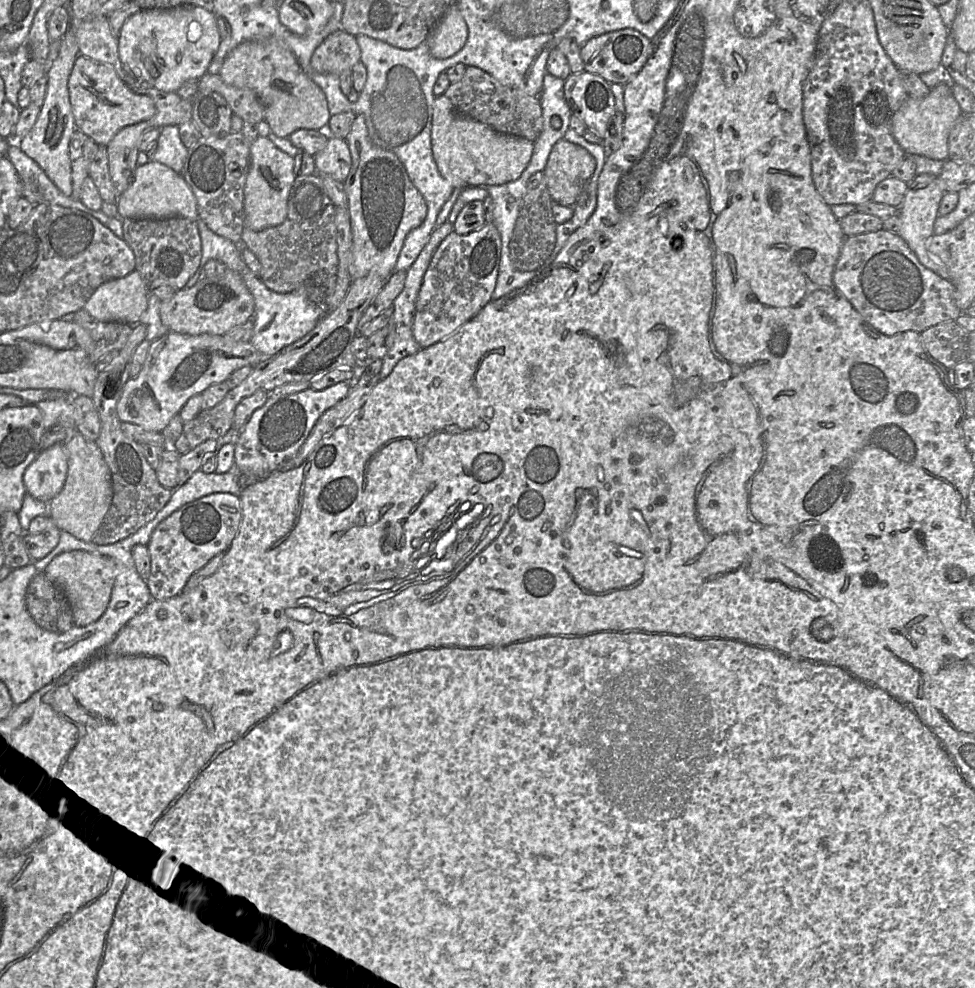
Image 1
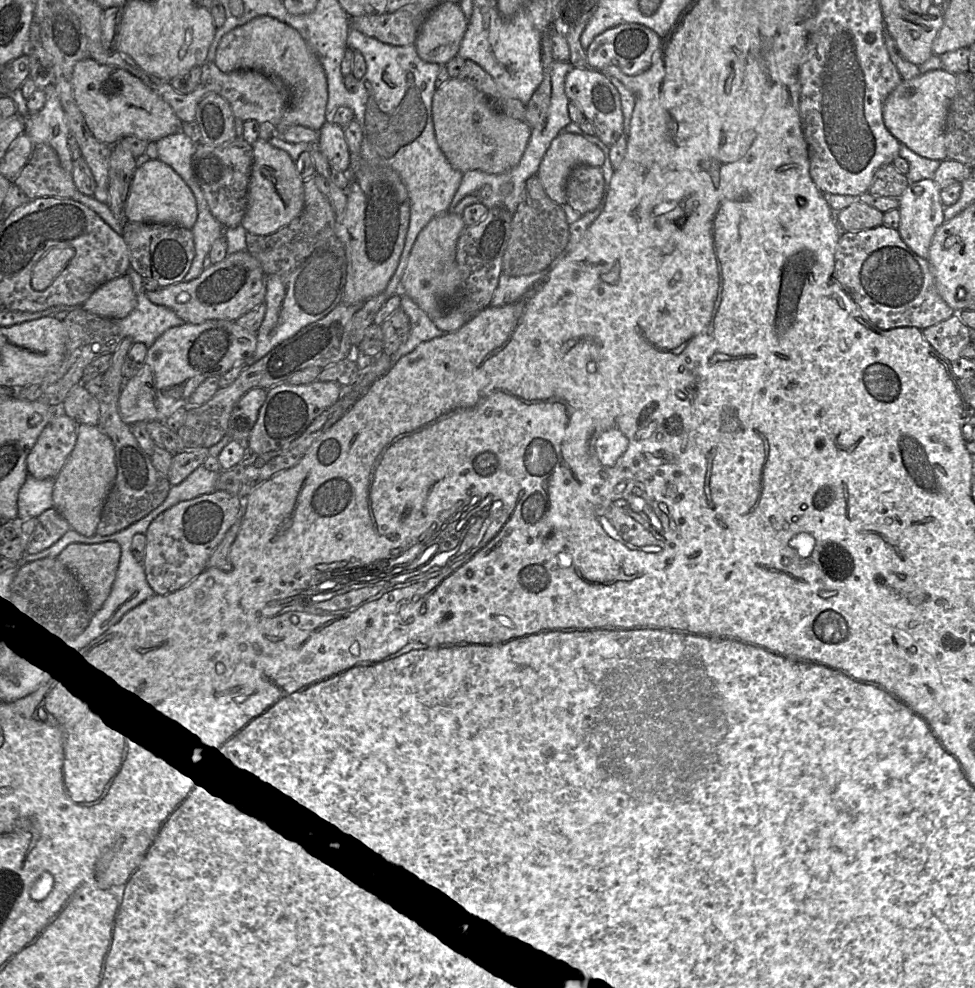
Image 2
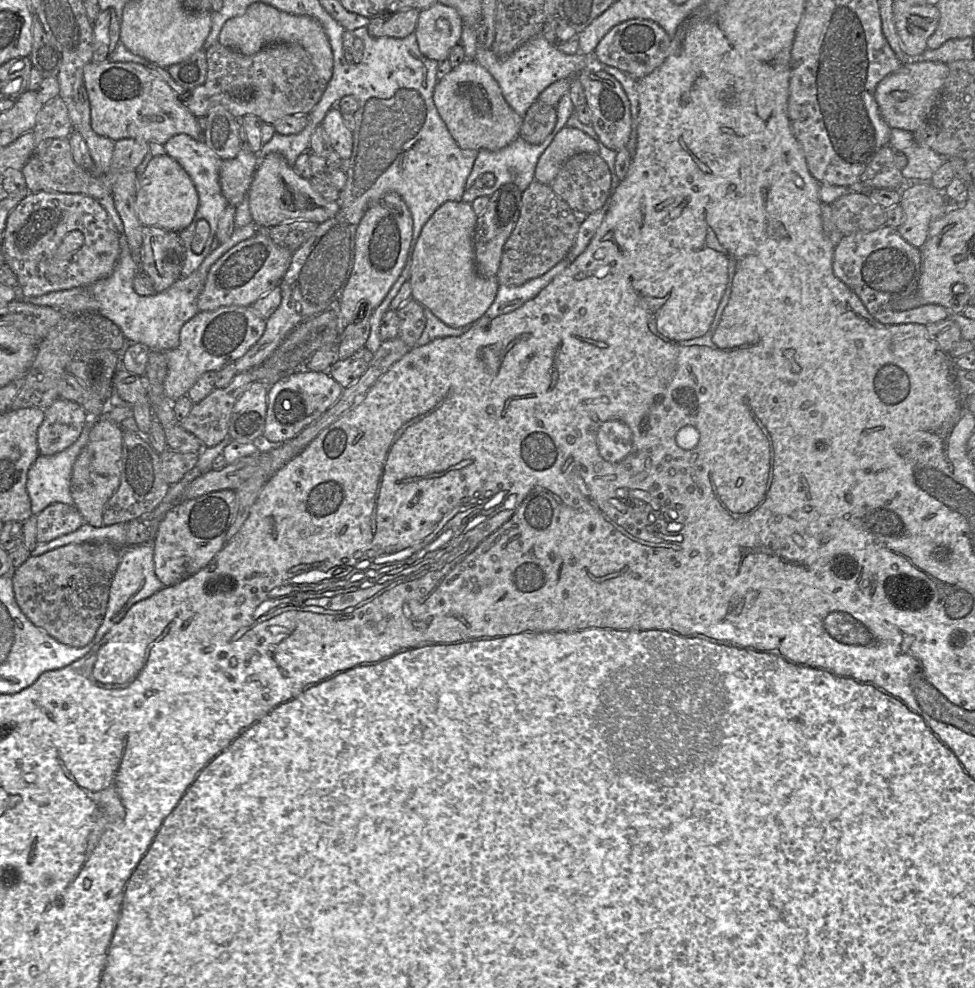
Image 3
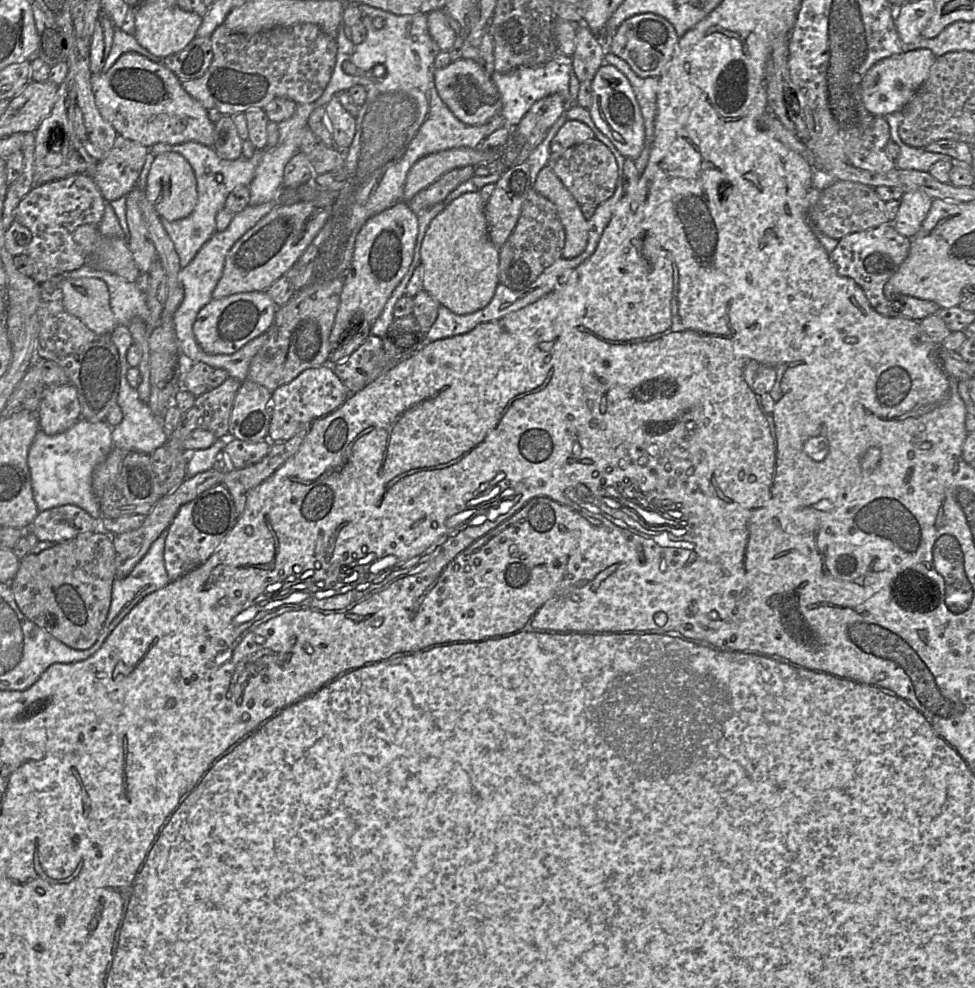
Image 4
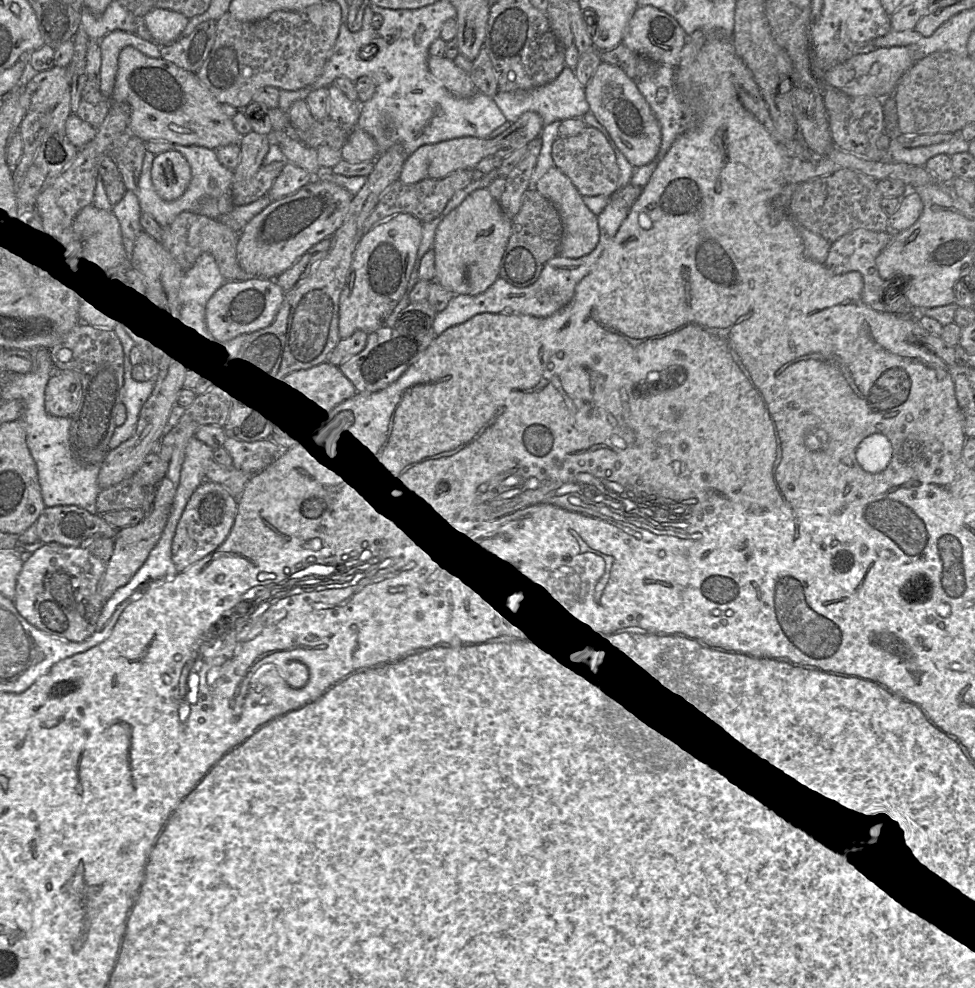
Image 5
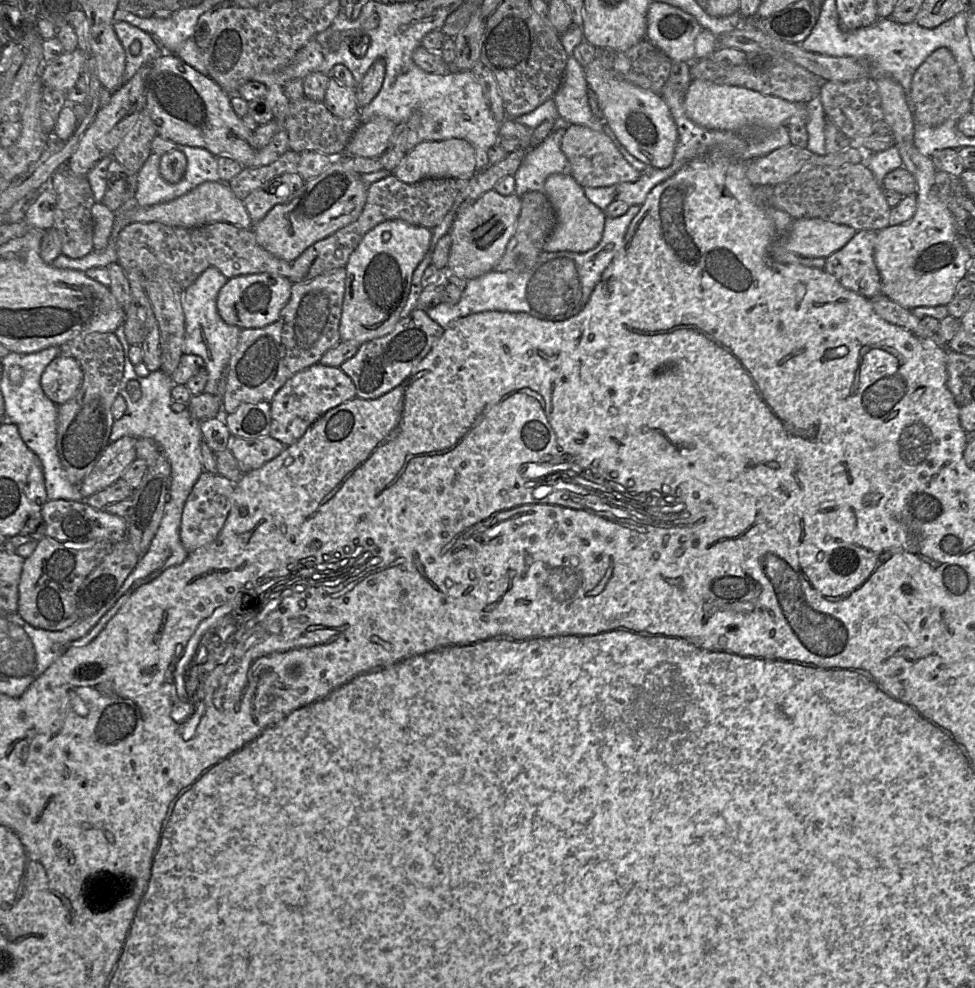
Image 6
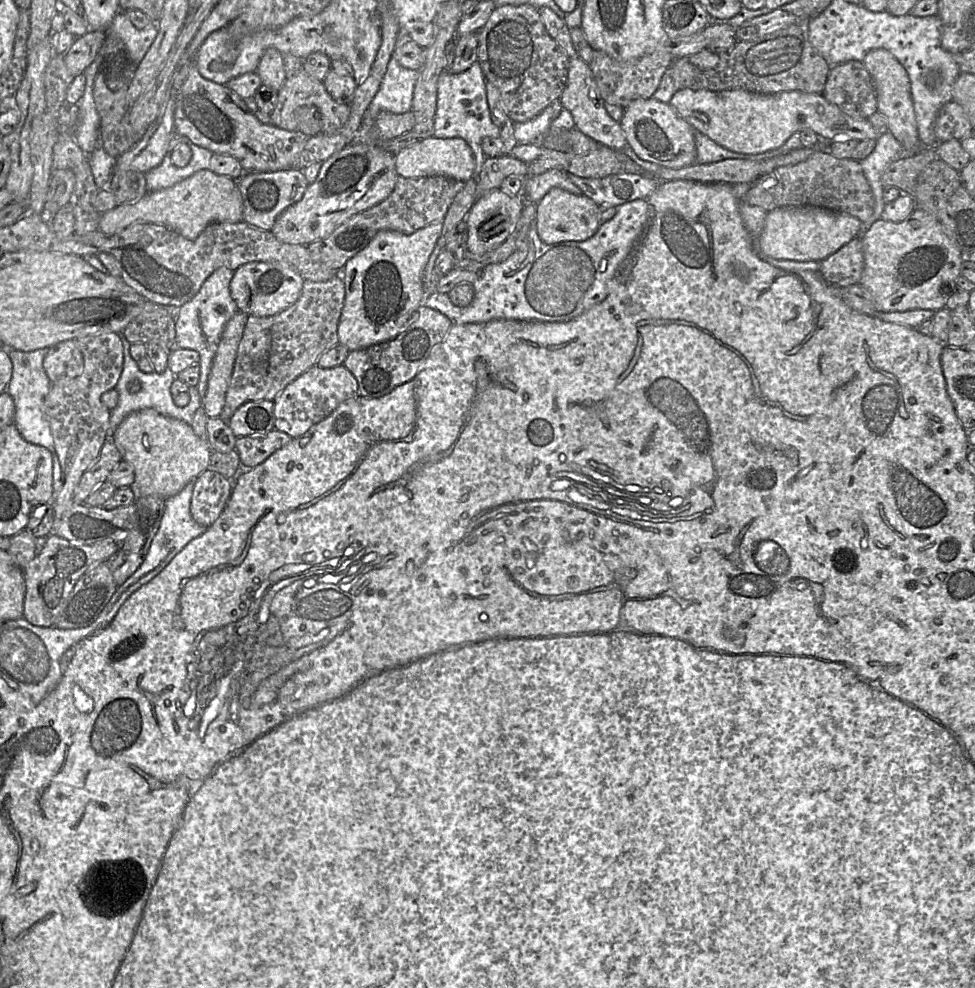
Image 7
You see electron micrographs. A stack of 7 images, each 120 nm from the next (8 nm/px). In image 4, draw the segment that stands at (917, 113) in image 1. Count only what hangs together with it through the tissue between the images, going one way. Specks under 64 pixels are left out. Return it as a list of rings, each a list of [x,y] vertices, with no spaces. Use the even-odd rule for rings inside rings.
[[[916,49],[882,59],[873,65],[861,83],[864,107],[874,116],[885,117],[901,112],[917,90],[927,80],[936,56],[929,49]]]

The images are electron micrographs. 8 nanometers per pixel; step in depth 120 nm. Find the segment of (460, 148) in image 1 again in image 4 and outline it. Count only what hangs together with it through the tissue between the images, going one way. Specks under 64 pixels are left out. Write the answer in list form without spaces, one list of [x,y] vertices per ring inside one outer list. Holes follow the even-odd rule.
[[[461,58],[444,68],[435,69],[434,82],[442,101],[456,118],[467,125],[483,125],[494,116],[502,115],[502,102],[495,84],[474,60]]]

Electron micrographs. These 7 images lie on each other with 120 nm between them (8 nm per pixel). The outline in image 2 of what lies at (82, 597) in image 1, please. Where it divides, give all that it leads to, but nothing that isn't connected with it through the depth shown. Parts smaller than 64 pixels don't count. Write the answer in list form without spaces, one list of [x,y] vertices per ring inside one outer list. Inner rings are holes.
[[[108,541],[97,544],[72,543],[59,555],[58,560],[66,566],[82,586],[89,609],[94,614],[101,609],[110,595],[121,556],[121,547],[117,542]]]

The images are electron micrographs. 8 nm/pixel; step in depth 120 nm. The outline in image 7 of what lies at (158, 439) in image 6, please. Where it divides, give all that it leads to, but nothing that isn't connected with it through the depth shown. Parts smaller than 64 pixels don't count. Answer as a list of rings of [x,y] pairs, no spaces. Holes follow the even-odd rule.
[[[123,331],[119,332],[118,335],[123,345],[124,362],[123,362],[123,370],[115,386],[115,389],[119,395],[118,403],[116,407],[113,408],[111,411],[109,428],[106,432],[107,439],[112,438],[117,427],[130,413],[146,408],[152,408],[164,416],[182,420],[187,424],[191,425],[196,410],[202,406],[202,400],[199,396],[197,386],[189,387],[188,393],[190,396],[190,400],[185,407],[176,406],[170,391],[170,387],[173,381],[175,380],[176,376],[175,374],[173,374],[171,369],[167,367],[162,373],[156,373],[155,371],[153,373],[142,372],[138,367],[138,363],[131,357],[130,343],[128,342],[127,338],[124,336]],[[133,379],[138,379],[141,383],[141,389],[137,393],[130,393],[127,389],[128,382]]]

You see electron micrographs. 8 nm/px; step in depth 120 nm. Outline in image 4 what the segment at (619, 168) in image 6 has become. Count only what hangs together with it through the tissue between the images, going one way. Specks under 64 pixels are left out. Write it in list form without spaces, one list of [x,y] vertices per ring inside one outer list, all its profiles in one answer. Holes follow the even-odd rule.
[[[597,138],[573,145],[562,153],[551,153],[547,166],[580,204],[600,205],[614,193],[617,183],[617,163],[614,155]]]

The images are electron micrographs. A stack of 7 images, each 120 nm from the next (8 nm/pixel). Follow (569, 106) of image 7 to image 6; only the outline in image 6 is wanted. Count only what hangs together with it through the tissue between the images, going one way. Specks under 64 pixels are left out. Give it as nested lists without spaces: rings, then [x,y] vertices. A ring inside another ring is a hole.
[[[574,56],[568,57],[562,84],[553,97],[558,113],[569,124],[603,131],[602,121],[591,111],[588,89],[585,69]]]

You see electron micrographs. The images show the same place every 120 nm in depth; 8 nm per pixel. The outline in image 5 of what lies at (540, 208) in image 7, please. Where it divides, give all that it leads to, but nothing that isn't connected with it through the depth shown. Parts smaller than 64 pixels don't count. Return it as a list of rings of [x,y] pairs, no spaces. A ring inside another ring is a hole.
[[[554,166],[542,175],[534,189],[551,201],[560,214],[563,223],[563,235],[558,255],[566,258],[579,258],[594,250],[600,235],[598,219],[584,204],[582,195],[571,180],[560,169]]]

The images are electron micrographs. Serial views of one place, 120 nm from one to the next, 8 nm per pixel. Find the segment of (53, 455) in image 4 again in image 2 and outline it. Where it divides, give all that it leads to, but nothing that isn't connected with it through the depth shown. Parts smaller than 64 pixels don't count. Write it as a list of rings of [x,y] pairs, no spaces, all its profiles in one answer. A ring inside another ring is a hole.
[[[28,476],[18,496],[18,518],[25,521],[37,518],[46,510],[53,508],[53,489],[55,479],[36,479]]]

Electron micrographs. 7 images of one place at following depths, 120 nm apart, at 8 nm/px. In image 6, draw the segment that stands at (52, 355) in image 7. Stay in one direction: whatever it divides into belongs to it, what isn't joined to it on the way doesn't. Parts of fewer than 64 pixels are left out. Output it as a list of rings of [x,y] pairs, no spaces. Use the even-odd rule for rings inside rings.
[[[61,353],[47,365],[41,376],[45,395],[58,406],[72,399],[82,382],[83,372],[79,362]]]

